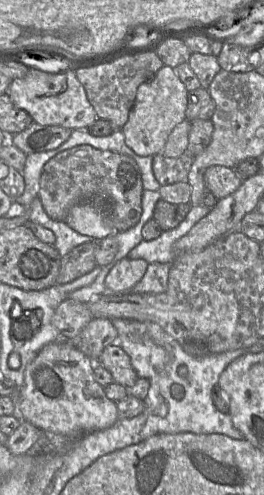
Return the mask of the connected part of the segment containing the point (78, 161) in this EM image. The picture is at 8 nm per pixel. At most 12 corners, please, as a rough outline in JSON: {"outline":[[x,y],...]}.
{"outline":[[82,144],[45,163],[38,198],[65,221],[80,203],[114,231],[141,218],[132,157]]}

